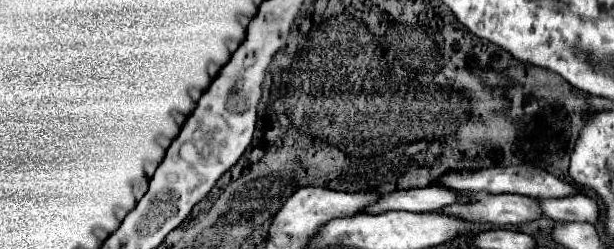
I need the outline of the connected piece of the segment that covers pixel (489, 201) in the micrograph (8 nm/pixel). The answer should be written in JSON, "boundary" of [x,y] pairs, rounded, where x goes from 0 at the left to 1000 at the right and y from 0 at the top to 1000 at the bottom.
{"boundary":[[[779,775],[779,831],[726,831],[720,855],[746,863],[759,888],[772,896],[808,896],[808,904],[844,904],[873,888],[883,871],[883,839],[876,799],[857,783],[801,783],[801,775]]]}

